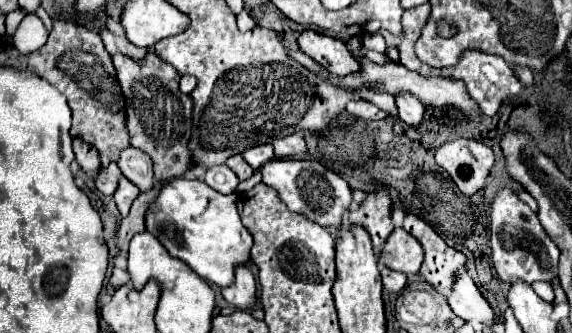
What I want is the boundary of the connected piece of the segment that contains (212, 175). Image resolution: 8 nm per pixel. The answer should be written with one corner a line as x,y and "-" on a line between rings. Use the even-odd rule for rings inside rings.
213,166
207,170
205,174
205,184
211,186
213,190
217,192
223,192
223,194
233,194
237,190
237,184
239,184
239,178
235,176
235,172
229,170
229,166

